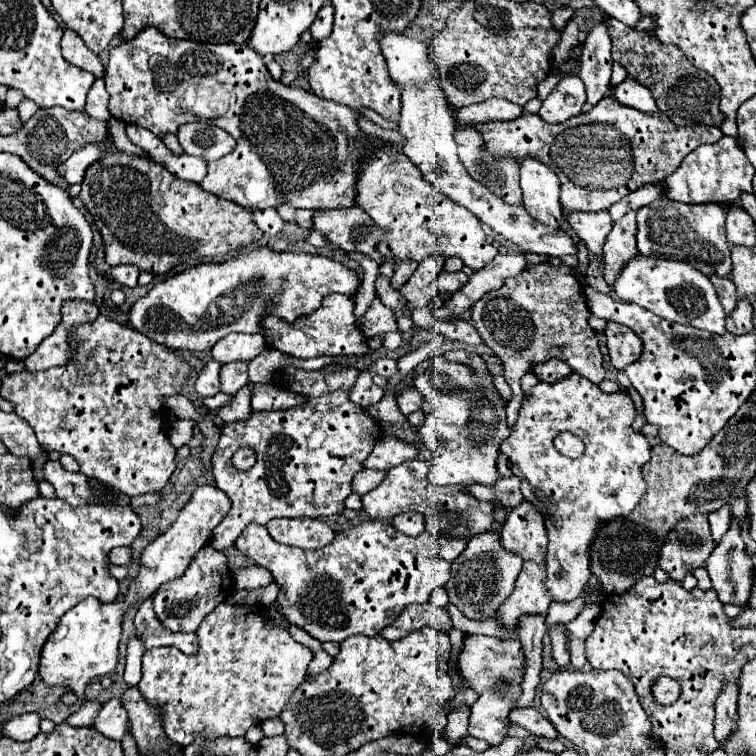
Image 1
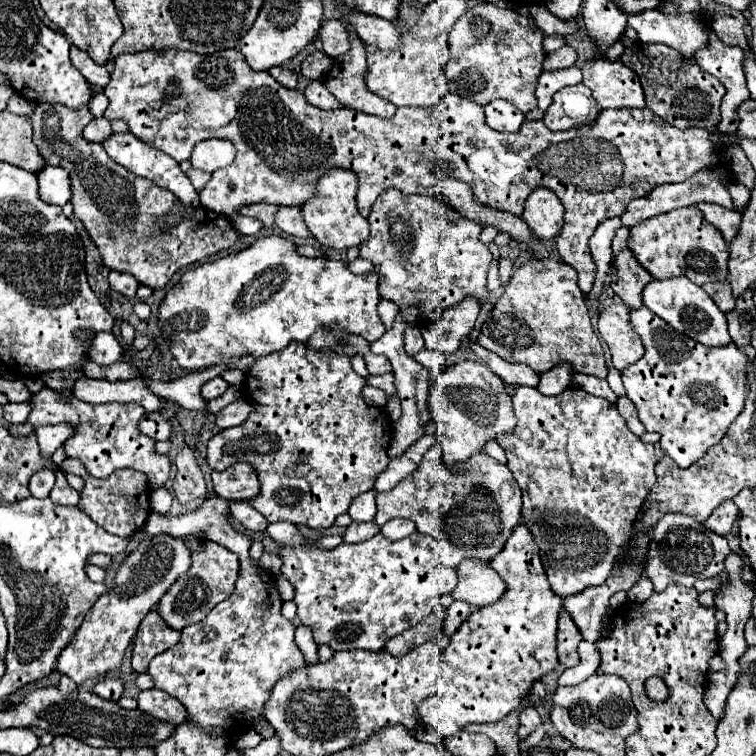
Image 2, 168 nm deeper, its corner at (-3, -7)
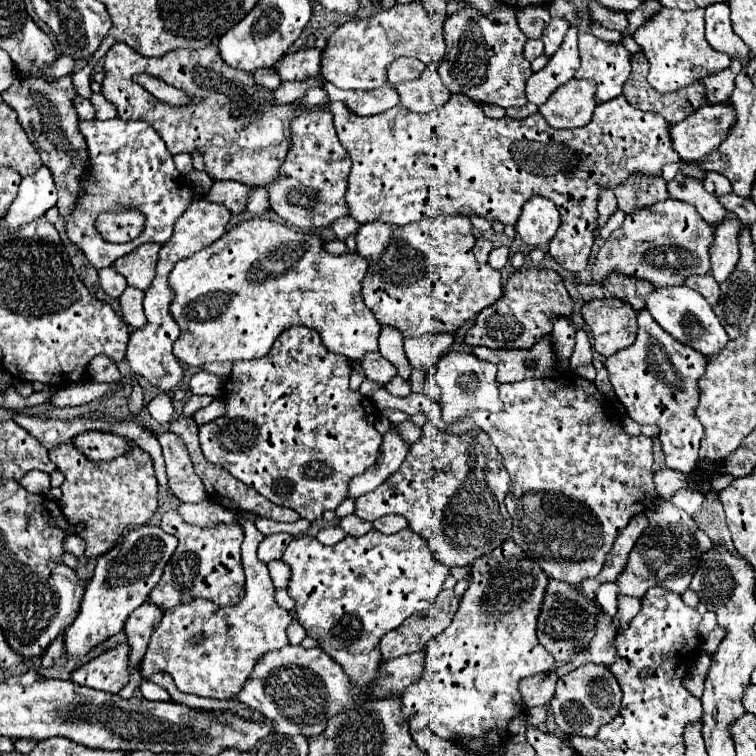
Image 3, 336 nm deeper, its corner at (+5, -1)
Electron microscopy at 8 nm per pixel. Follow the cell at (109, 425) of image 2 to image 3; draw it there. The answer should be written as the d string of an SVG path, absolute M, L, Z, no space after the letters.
M85 430L73 438L73 446L81 450L81 454L89 456L93 462L107 462L131 450L131 442L125 436L113 432Z

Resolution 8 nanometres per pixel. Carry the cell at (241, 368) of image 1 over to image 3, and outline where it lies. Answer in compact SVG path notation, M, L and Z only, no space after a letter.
M191 396L191 398L185 402L183 412L185 412L185 416L193 416L197 410L209 406L211 402L213 402L213 398L209 398L209 396Z

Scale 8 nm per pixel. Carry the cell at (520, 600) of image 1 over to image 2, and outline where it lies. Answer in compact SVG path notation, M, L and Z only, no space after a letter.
M519 524L513 530L509 544L505 544L505 548L489 564L507 582L507 590L501 600L475 610L451 636L451 644L437 656L445 688L439 694L431 694L417 708L419 720L435 728L443 738L463 730L467 724L503 720L511 710L517 710L521 706L521 700L537 678L553 672L559 666L555 652L555 632L563 600L551 590L547 582L537 546L533 544L533 536L529 536L529 528L525 528L525 524Z

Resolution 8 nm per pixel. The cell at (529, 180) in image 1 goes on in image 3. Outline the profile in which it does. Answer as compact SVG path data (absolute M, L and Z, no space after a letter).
M531 198L519 216L515 226L521 240L529 246L539 246L549 242L559 228L559 212L555 204L547 198Z

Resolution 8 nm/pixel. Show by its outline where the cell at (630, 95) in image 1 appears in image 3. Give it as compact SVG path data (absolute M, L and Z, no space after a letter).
M585 32L579 34L579 56L581 66L575 72L575 78L593 80L597 84L595 98L601 104L617 98L631 74L631 54L625 50L625 46L621 42L603 42Z

